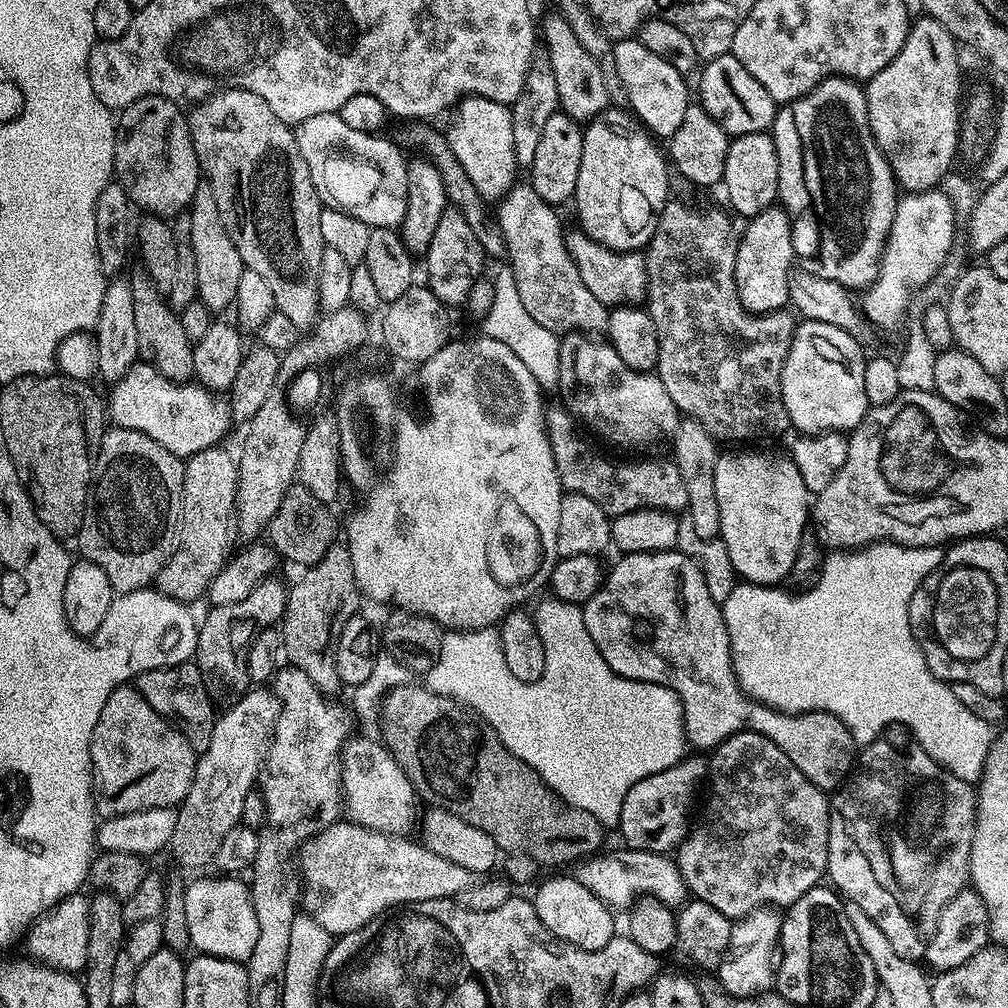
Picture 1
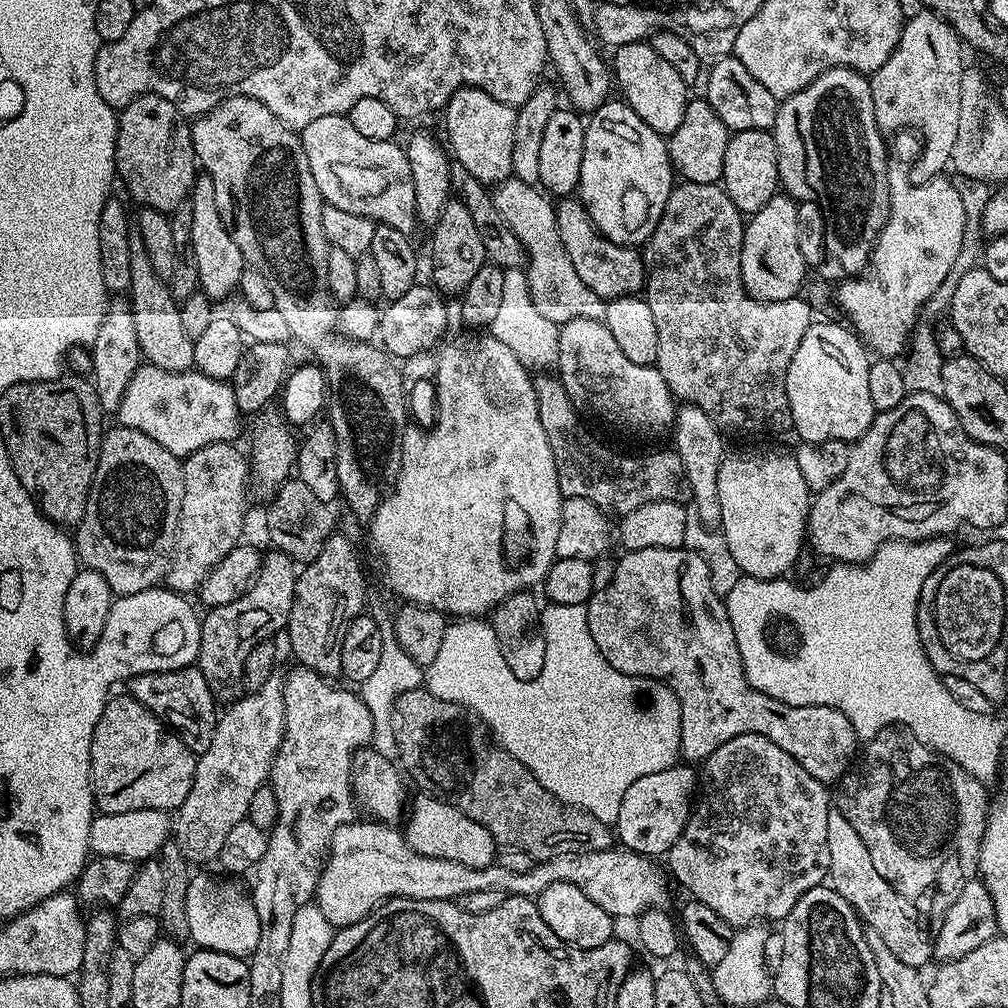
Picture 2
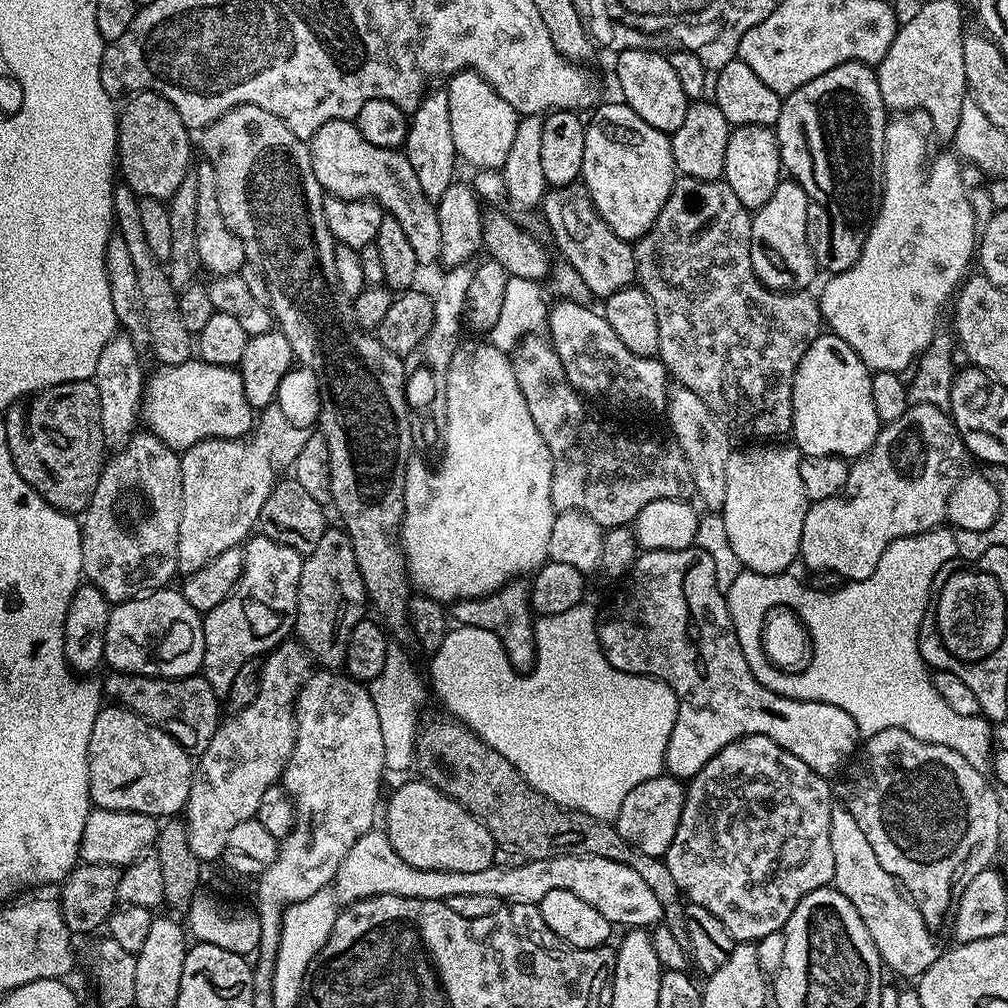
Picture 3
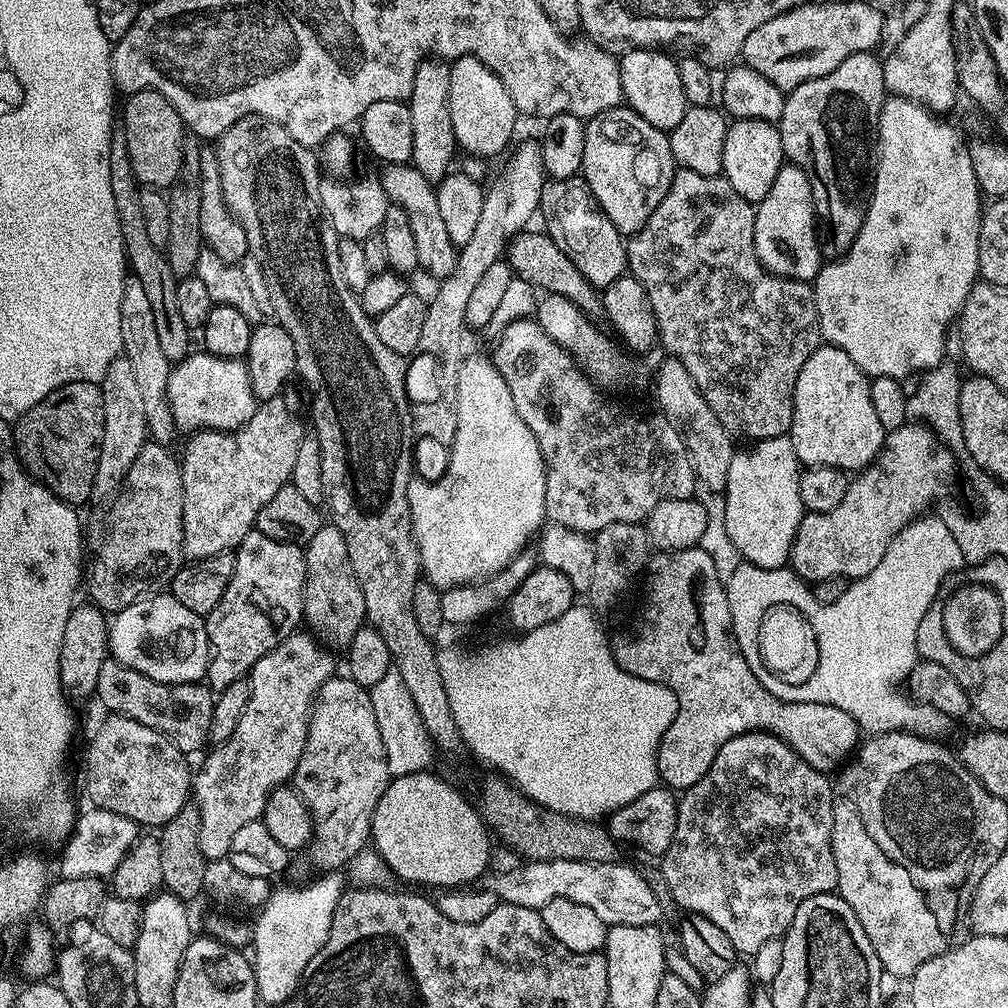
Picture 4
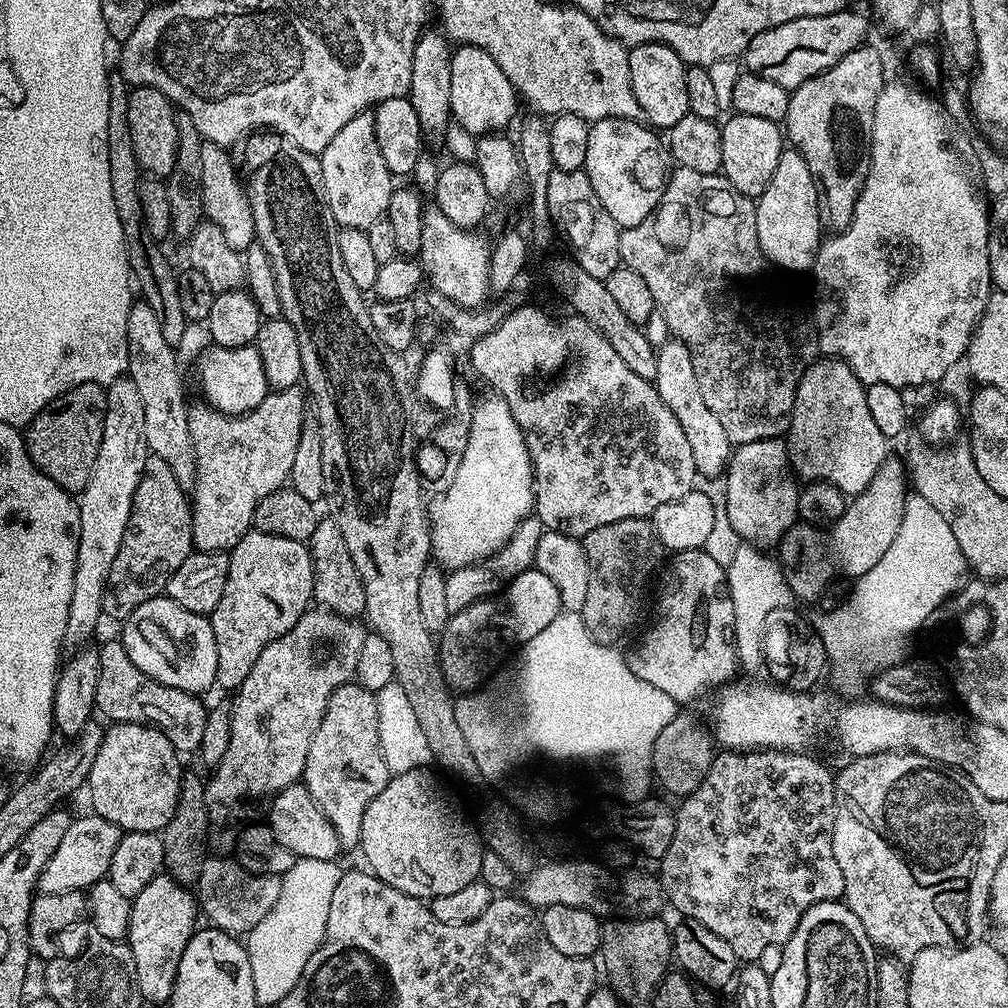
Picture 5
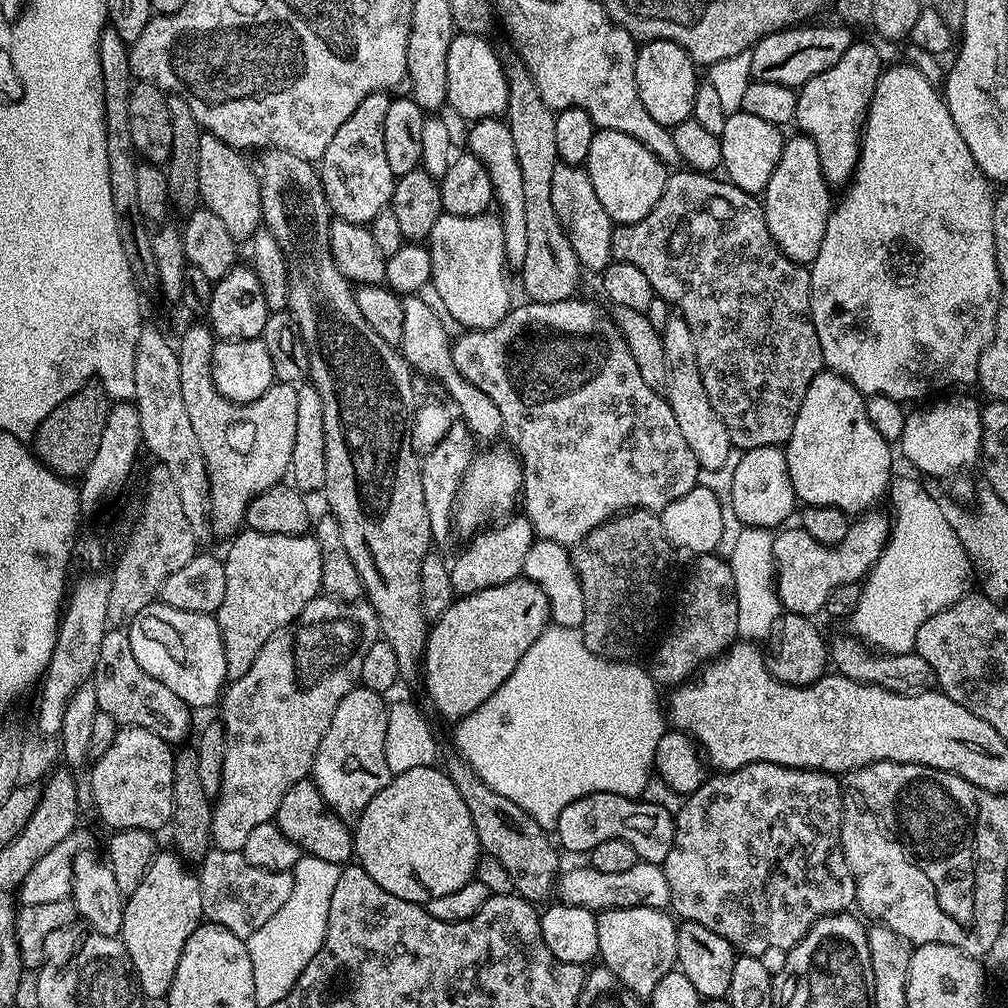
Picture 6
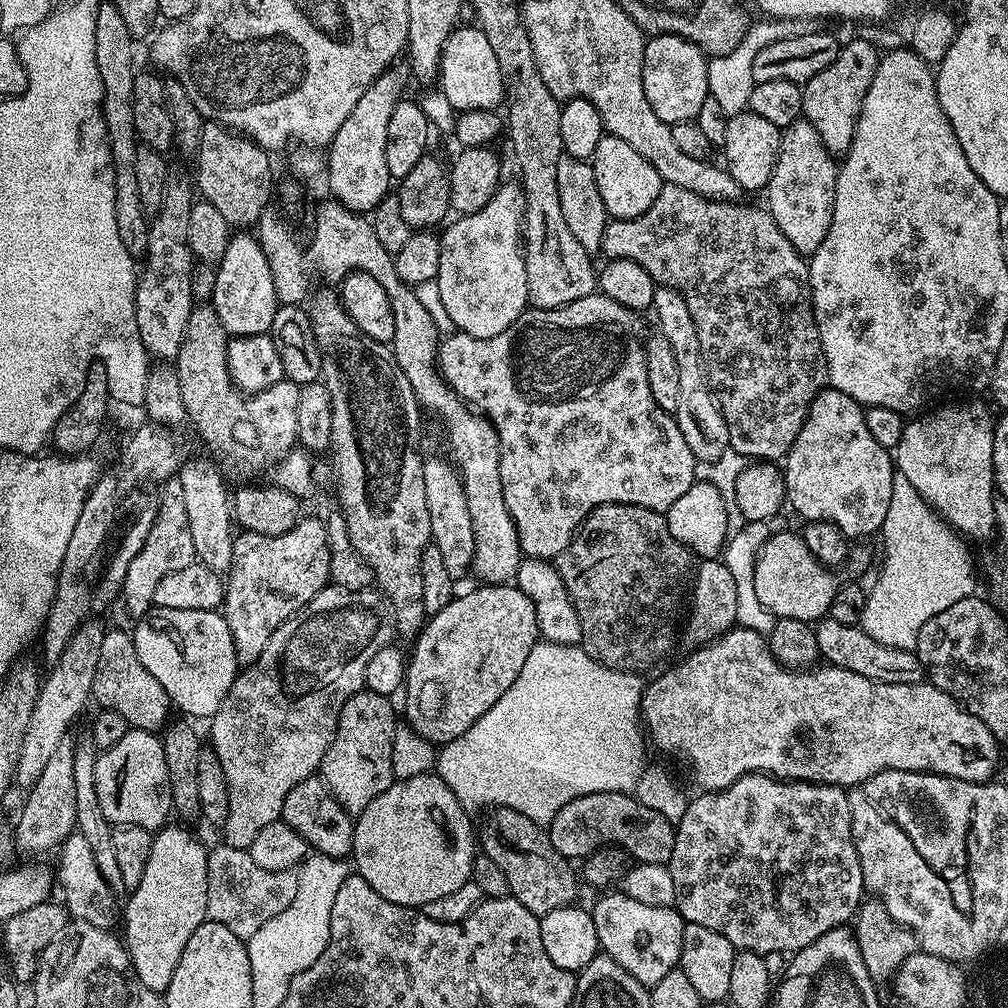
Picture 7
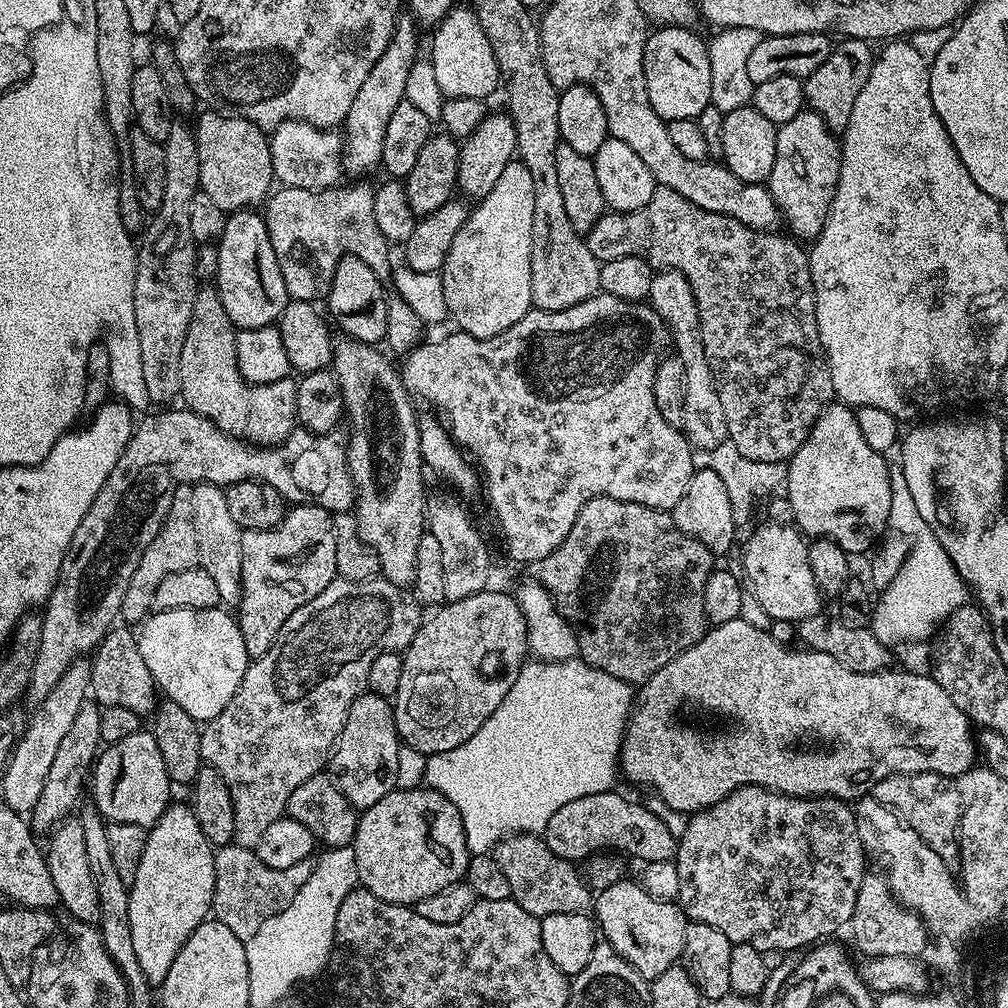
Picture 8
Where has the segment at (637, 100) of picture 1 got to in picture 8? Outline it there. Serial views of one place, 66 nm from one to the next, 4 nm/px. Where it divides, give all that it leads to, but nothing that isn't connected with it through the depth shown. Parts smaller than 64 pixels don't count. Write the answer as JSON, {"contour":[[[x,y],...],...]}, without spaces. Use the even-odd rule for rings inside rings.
{"contour":[[[660,26],[649,35],[644,47],[644,73],[646,74],[646,94],[650,94],[650,106],[665,122],[670,120],[695,120],[711,104],[710,54],[705,37],[692,32],[688,26]]]}

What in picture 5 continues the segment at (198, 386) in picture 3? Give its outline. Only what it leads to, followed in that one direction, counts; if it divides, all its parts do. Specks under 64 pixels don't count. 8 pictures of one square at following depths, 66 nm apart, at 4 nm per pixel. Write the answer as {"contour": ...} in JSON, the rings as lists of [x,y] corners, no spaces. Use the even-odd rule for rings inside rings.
{"contour":[[[217,344],[196,360],[196,376],[200,379],[203,403],[209,404],[228,416],[241,416],[254,410],[265,400],[270,391],[266,382],[266,370],[262,370],[262,358],[255,346],[246,348],[223,348]]]}

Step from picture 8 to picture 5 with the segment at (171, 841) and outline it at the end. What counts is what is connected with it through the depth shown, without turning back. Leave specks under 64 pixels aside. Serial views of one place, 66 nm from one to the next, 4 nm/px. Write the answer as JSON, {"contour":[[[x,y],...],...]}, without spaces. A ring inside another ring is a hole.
{"contour":[[[161,874],[155,876],[132,901],[130,926],[126,943],[134,958],[136,985],[141,1001],[167,1005],[172,999],[174,982],[178,974],[178,962],[182,962],[182,950],[190,942],[193,932],[197,931],[197,897],[174,877]]]}

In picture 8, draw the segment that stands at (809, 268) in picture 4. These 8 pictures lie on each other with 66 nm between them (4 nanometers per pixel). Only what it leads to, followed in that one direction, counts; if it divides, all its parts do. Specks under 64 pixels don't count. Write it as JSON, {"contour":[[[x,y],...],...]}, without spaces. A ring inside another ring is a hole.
{"contour":[[[811,110],[794,114],[790,122],[776,129],[774,170],[770,170],[766,187],[781,217],[788,219],[791,235],[797,241],[815,241],[826,226],[840,177],[840,146],[841,141],[829,128],[828,121]]]}

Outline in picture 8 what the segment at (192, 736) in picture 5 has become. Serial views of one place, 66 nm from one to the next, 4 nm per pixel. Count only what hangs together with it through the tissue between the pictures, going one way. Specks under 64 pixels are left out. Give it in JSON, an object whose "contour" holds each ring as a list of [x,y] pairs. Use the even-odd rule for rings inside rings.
{"contour":[[[113,626],[100,640],[100,645],[91,653],[92,686],[90,696],[97,705],[109,708],[110,706],[123,706],[125,710],[134,710],[144,718],[155,709],[158,703],[158,689],[152,680],[146,661],[142,659],[142,650],[137,633],[128,626]]]}

